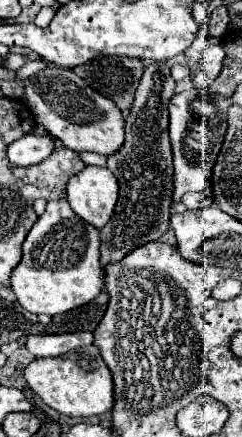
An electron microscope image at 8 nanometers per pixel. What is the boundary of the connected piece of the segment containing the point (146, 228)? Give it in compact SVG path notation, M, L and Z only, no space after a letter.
M151 62L145 66L141 76L139 88L135 92L135 108L131 108L129 116L125 118L125 144L121 150L107 158L107 168L115 174L119 182L119 202L115 206L115 214L111 220L101 228L101 270L105 266L123 260L135 248L159 240L169 230L169 208L171 208L171 194L173 194L173 156L171 156L171 142L169 142L169 100L175 94L175 80L169 72L165 62Z

